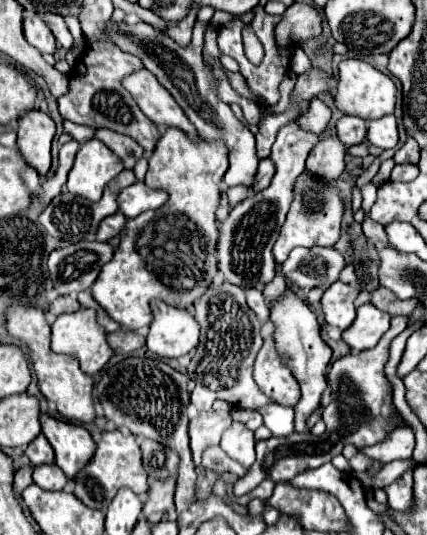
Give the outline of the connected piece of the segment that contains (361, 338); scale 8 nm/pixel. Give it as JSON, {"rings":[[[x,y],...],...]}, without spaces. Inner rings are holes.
{"rings":[[[363,304],[357,308],[357,318],[349,326],[347,332],[343,332],[343,340],[351,346],[351,350],[367,350],[377,346],[379,338],[389,330],[391,316],[377,306]]]}

